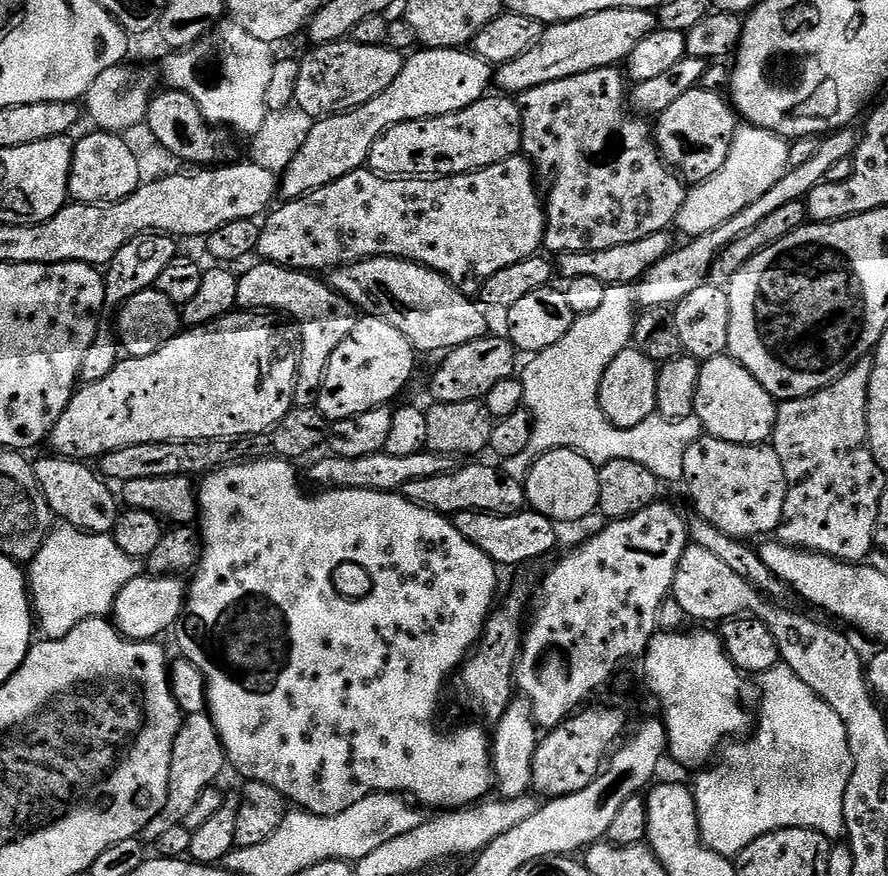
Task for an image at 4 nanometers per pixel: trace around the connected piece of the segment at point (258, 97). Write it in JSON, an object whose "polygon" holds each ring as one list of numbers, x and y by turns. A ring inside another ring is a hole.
{"polygon":[[228,22,220,30,225,36,225,43,222,44,222,66,217,75,221,76,217,78,215,84,209,85,198,76,199,63,194,59,193,53,188,50,175,53,176,68,166,69,164,78,162,74,162,80,168,83,165,85,169,89,193,92,194,100,202,104,208,123,223,126,233,133,241,132,247,138,253,138,262,130,264,119,269,114,266,106,266,89,270,83,270,74,274,74,277,57,272,56,273,45,262,42,262,38,254,38,254,34,250,34,240,24]]}

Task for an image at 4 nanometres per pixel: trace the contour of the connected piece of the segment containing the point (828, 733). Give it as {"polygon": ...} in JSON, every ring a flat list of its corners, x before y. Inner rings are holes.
{"polygon":[[783,662,776,664,770,670,759,673,758,691,760,693,760,707,754,731,743,742,725,743,715,763,697,771,700,773,696,776,696,784,694,783,700,836,704,839,707,848,729,858,739,856,742,850,746,850,746,846,750,846,750,842,754,842,762,834,770,834,774,830,782,830,783,828,809,828,810,830,818,830,823,836,829,838,844,836,842,802,846,798,846,786,850,786,852,759,850,758,850,746,846,742,846,726,842,722,842,718,838,718,838,714,834,714,834,710,830,710,830,706,826,702,822,702,822,698,818,698,818,694,814,694,814,690,810,690,810,686,806,686,806,682,802,682,802,678,798,678,798,674,794,674,794,670,790,670,788,665]]}

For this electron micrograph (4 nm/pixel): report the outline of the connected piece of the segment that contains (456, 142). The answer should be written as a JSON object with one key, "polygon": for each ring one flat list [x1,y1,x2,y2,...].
{"polygon":[[489,94,454,114,393,125,374,142,366,164,379,176,393,178,457,176,494,166,494,162,517,155,521,148,522,112,519,103,508,94]]}

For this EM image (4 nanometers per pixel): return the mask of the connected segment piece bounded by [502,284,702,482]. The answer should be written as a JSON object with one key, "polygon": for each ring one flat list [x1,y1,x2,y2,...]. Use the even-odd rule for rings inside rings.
{"polygon":[[627,284,609,285,606,299,598,306,598,310,594,310,594,314,577,316,561,340,554,342,554,346,546,346,546,350,535,353,525,368,523,365,524,402,527,411,532,413,532,441,530,446,526,446,526,450,522,450,522,454,514,454,514,458,503,461,502,471,506,475,523,481,539,456,559,448,569,448,582,454,591,464,597,466,615,460,629,460,646,466,661,482,683,481,686,450,690,450,690,446,702,435,700,419,696,415,673,422,662,415,653,414,650,418,646,418,646,422,638,422,636,428,616,428,604,417,604,412,600,408,602,374,606,374,606,366,610,366,610,362,614,362,614,358,618,358,618,354,622,354,622,350,632,344,632,332,636,328,637,315,638,305,633,287]]}

